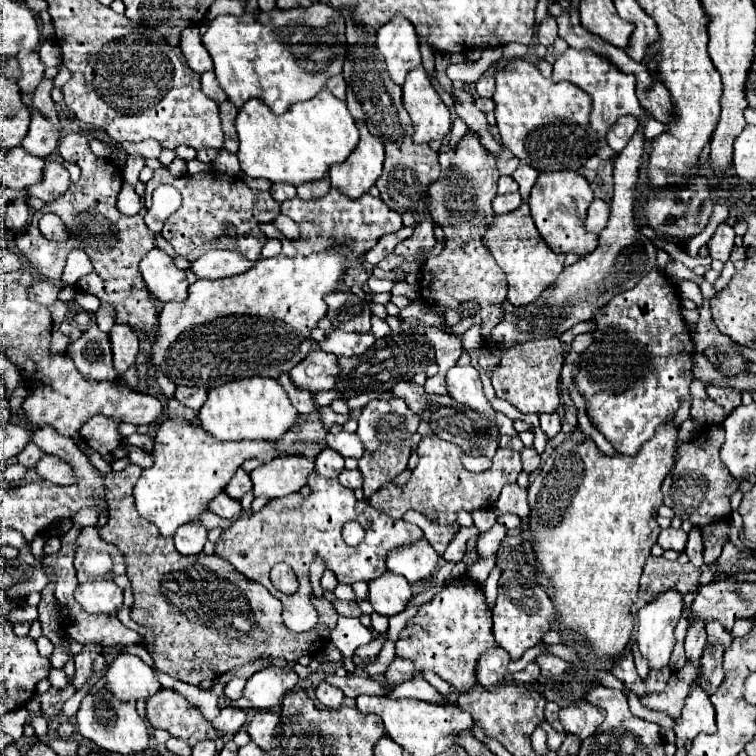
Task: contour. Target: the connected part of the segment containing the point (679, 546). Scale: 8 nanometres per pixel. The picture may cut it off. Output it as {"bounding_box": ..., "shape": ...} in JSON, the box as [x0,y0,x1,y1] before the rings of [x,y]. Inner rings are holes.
{"bounding_box":[658,528,688,552],"shape":[[[666,528],[658,536],[658,544],[664,550],[676,550],[676,552],[684,550],[686,540],[688,540],[688,534],[684,530],[674,530],[674,528]]]}

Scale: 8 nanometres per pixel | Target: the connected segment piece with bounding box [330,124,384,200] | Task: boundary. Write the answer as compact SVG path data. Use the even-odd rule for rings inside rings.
M358 124L358 130L358 150L354 150L354 154L350 154L342 166L330 168L330 186L342 190L342 194L354 200L376 184L384 162L384 146L378 142L378 138L374 138L364 124Z

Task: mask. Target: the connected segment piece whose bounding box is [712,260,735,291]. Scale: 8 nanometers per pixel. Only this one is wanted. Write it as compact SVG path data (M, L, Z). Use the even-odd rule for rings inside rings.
M728 260L721 271L720 277L712 284L712 286L714 286L714 288L716 288L718 291L722 290L728 284L734 274L735 267L733 262Z

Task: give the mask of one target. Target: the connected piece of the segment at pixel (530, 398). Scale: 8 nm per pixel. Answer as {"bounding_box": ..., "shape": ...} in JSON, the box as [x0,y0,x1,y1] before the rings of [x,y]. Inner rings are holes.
{"bounding_box":[492,338,562,414],"shape":[[[540,338],[534,342],[524,342],[504,350],[500,364],[492,372],[492,386],[498,398],[508,400],[516,406],[522,414],[542,414],[542,412],[556,412],[560,404],[560,390],[558,378],[562,370],[562,344],[554,338]]]}

